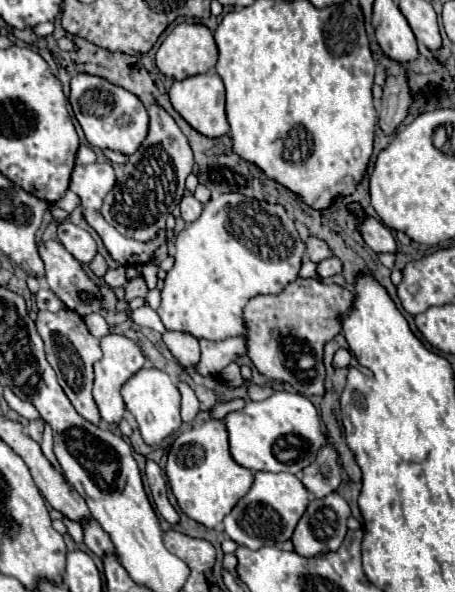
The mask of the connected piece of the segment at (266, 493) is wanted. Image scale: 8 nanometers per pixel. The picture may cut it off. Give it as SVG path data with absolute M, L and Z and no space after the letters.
M257 471L255 483L249 493L239 499L233 511L223 519L225 533L239 545L259 549L265 545L281 545L291 539L301 515L309 505L309 493L303 483L291 473L269 473Z

